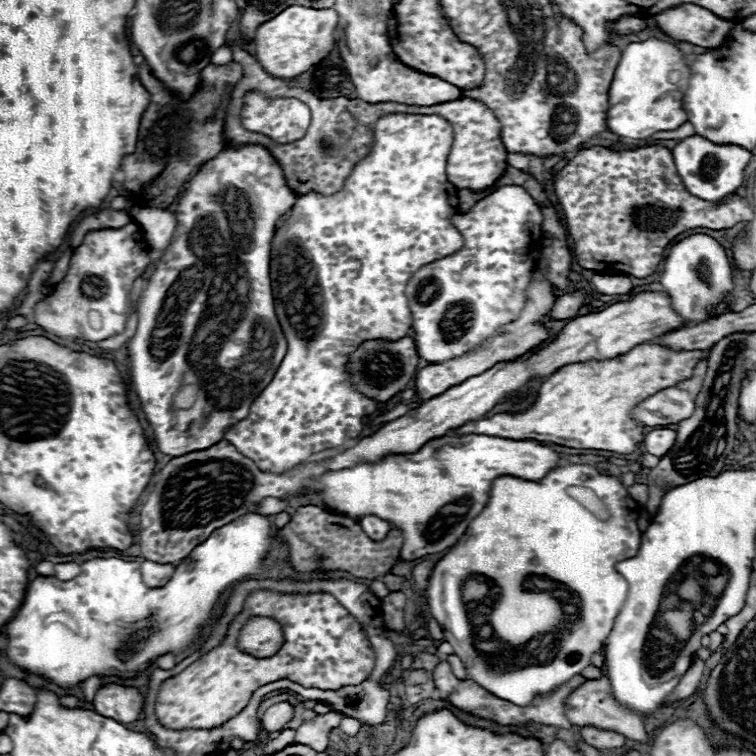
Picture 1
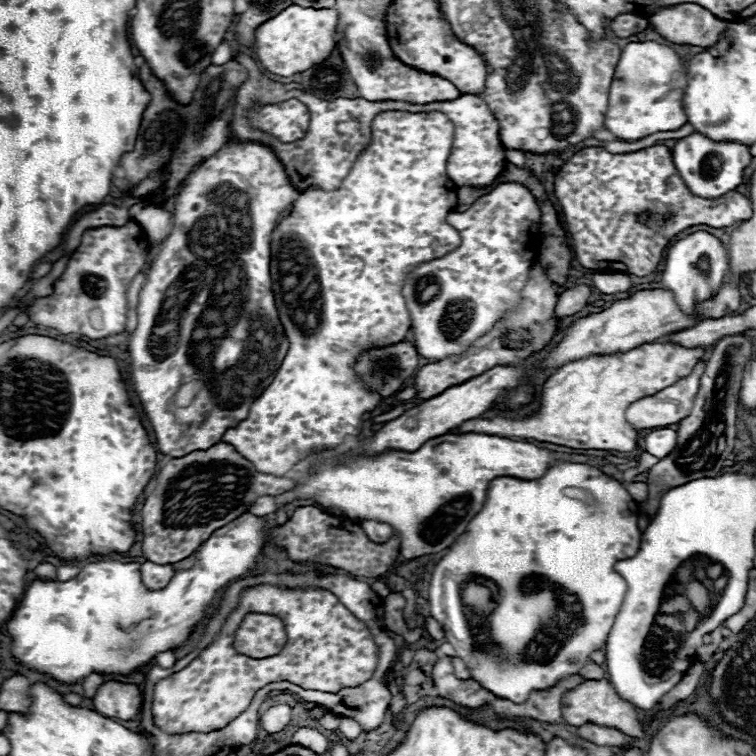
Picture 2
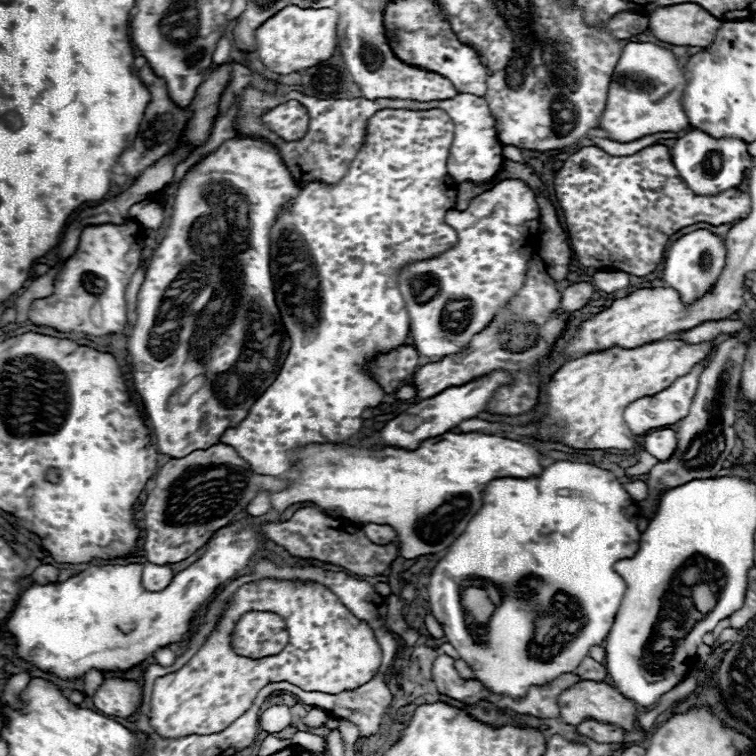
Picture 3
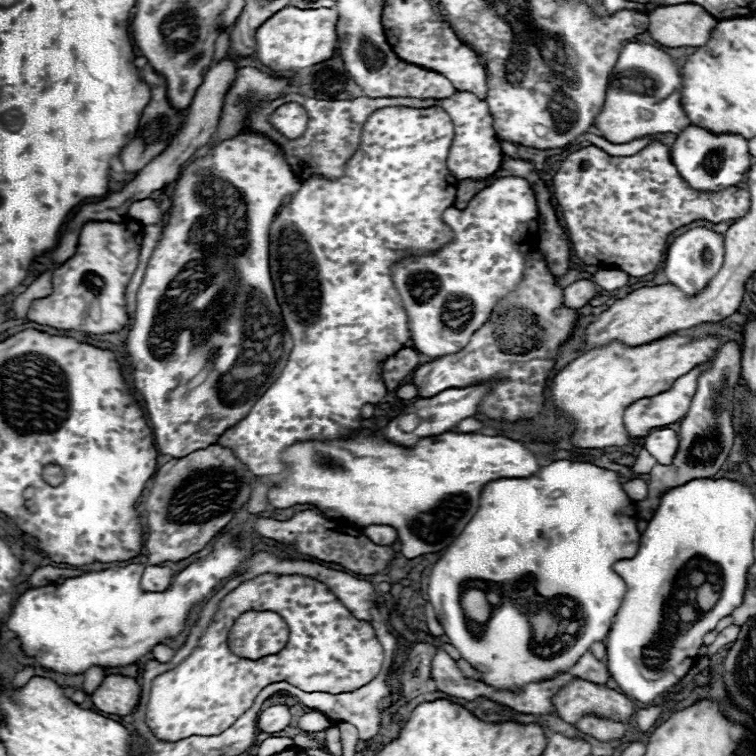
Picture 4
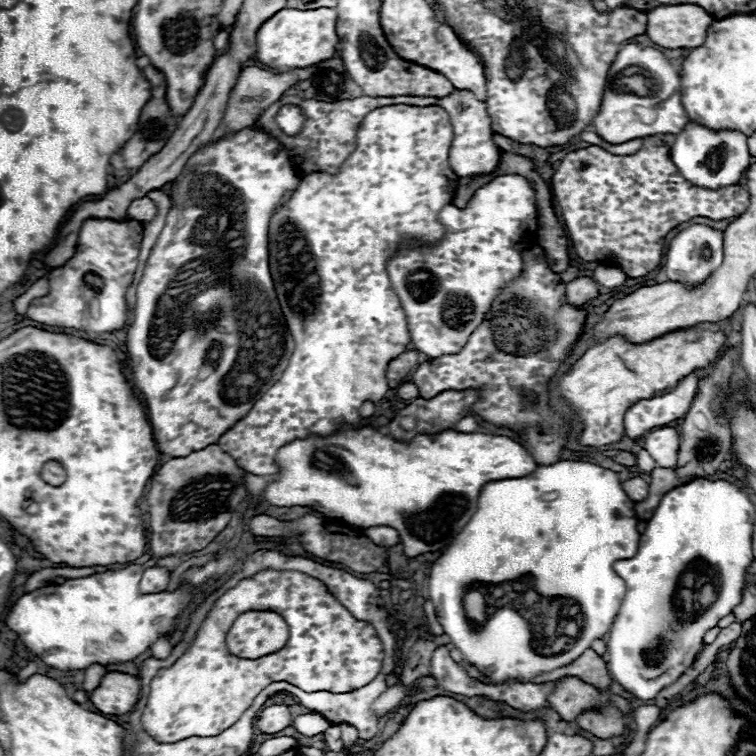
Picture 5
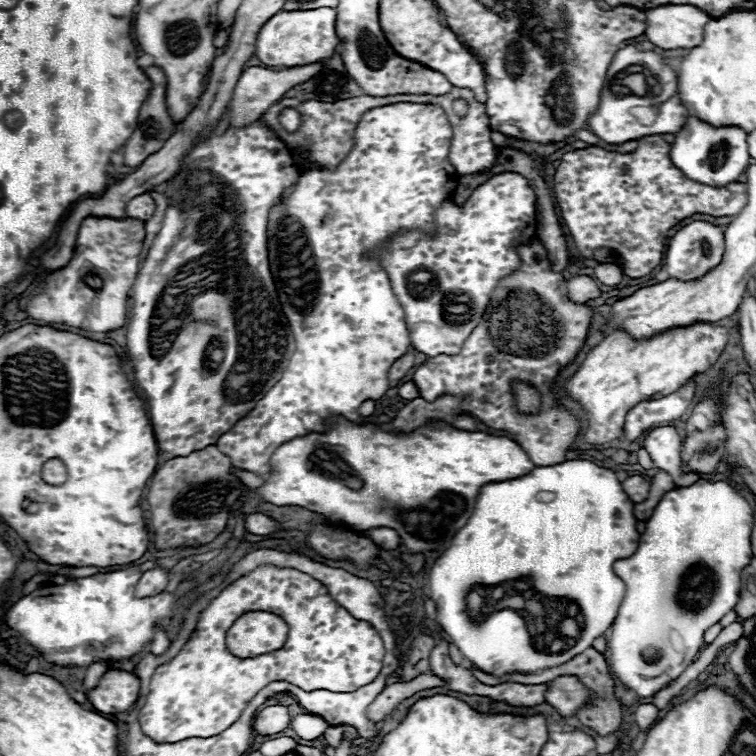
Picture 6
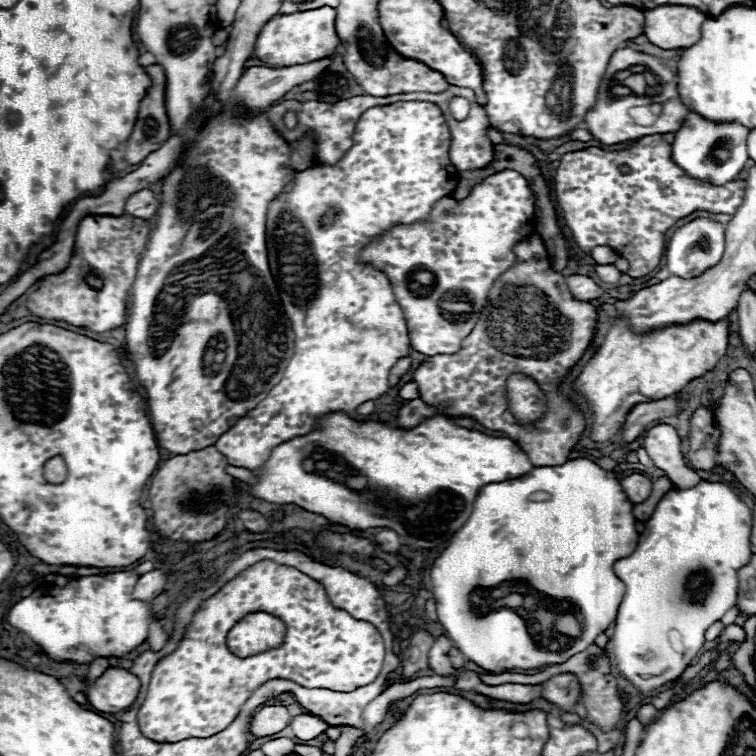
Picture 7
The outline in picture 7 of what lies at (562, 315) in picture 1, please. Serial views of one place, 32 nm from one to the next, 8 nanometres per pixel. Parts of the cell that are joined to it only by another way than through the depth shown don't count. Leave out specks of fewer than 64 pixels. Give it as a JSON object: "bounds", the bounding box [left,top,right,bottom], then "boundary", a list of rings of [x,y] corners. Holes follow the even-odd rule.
{"bounds":[566,274,604,300],"boundary":[[[580,274],[568,276],[566,284],[568,284],[568,290],[574,300],[594,300],[604,294],[604,290],[588,276],[580,276]]]}

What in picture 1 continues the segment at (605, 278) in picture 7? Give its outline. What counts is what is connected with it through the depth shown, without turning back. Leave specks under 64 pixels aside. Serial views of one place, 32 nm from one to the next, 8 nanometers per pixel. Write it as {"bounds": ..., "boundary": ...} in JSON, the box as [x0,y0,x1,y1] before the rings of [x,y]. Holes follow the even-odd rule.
{"bounds":[592,274,632,294],"boundary":[[[594,274],[592,276],[592,286],[600,294],[628,294],[632,290],[632,282],[628,276],[604,276],[604,274]]]}

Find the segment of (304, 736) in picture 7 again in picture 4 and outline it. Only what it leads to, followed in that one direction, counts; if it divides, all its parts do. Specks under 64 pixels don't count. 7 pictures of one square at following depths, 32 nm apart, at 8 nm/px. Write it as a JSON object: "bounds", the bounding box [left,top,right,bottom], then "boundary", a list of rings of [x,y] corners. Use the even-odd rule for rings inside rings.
{"bounds":[298,710,328,734],"boundary":[[[310,710],[308,714],[304,714],[298,720],[298,726],[300,726],[300,730],[312,734],[312,732],[318,732],[318,730],[328,728],[328,718],[322,712],[318,712],[318,710]]]}

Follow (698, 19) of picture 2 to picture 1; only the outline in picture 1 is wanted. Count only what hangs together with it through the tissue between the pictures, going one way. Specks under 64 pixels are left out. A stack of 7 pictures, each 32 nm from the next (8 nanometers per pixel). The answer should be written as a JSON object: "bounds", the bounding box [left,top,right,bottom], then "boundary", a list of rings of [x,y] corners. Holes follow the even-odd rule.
{"bounds":[654,4,734,48],"boundary":[[[694,4],[668,8],[654,16],[658,28],[674,40],[684,40],[702,48],[718,48],[732,32],[734,22]]]}

